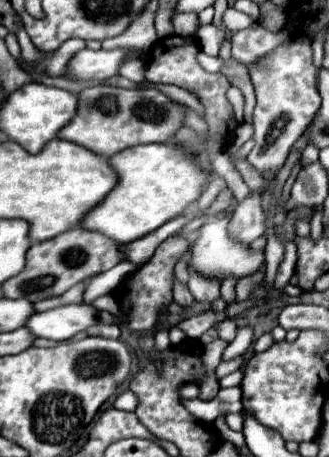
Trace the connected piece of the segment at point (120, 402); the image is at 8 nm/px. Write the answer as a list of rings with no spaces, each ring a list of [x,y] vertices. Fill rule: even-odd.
[[[125,390],[125,392],[121,392],[121,394],[117,396],[117,400],[113,402],[113,406],[115,406],[117,410],[135,410],[135,406],[137,406],[137,398],[135,398],[133,392]]]

